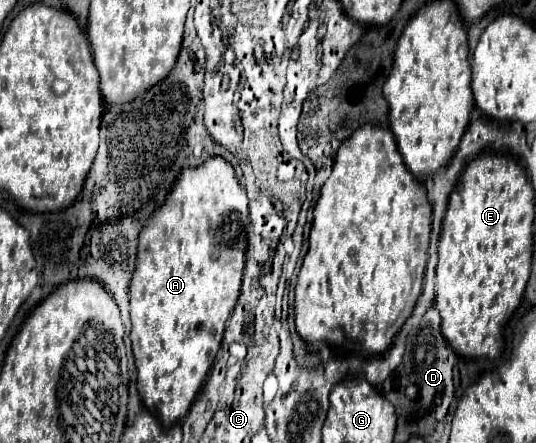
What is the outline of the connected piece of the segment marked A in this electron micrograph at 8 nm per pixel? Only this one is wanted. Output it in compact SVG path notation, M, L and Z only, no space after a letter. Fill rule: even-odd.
M213 156L205 160L205 164L181 170L165 202L149 216L139 234L137 264L129 284L129 316L133 324L129 338L139 370L137 388L141 400L163 426L185 416L217 356L225 322L241 294L247 260L247 230L249 206L245 188L239 184L233 166L225 158Z

